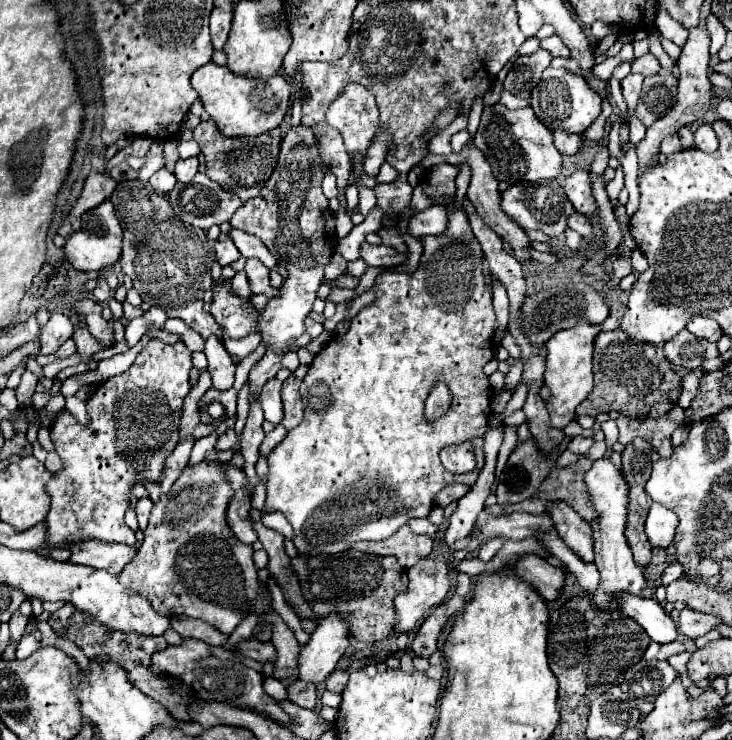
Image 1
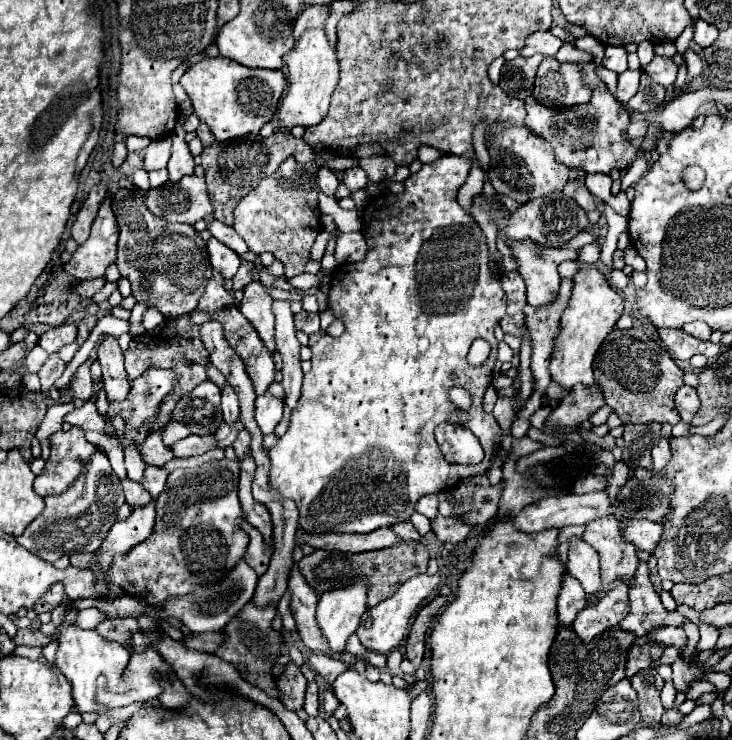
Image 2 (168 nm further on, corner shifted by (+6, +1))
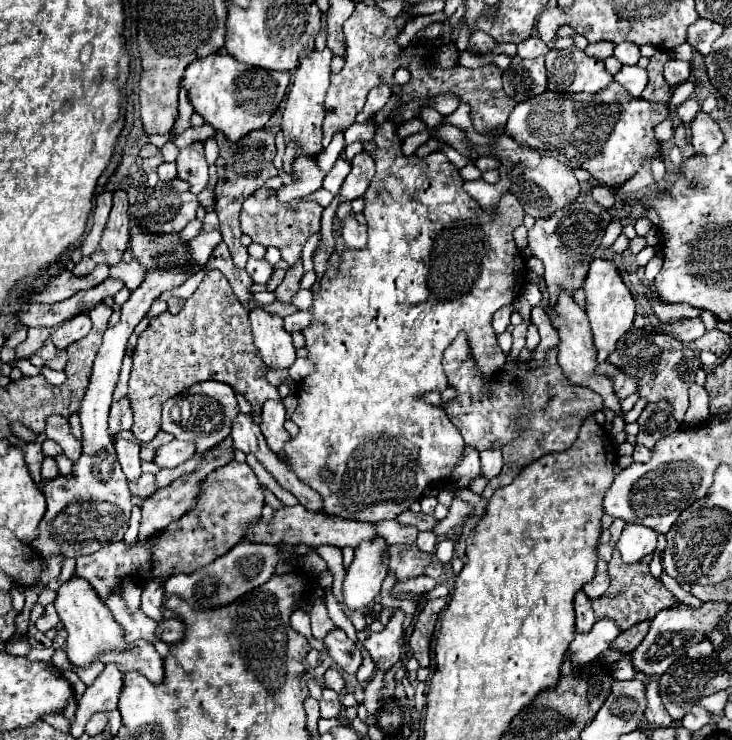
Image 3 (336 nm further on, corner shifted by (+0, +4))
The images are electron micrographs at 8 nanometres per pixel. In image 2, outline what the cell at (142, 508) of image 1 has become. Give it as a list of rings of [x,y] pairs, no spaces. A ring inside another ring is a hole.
[[[130,479],[122,481],[122,487],[124,487],[126,503],[128,503],[130,507],[144,507],[144,505],[148,505],[148,503],[152,501],[150,493],[148,493],[142,485],[138,485],[138,483],[130,481]]]

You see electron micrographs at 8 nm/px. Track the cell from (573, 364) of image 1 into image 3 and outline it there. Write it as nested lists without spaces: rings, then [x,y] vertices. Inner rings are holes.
[[[596,258],[590,264],[590,272],[584,284],[584,292],[586,292],[586,314],[590,318],[590,326],[594,332],[594,344],[598,350],[598,362],[606,360],[608,354],[614,350],[616,340],[632,326],[634,322],[634,298],[628,290],[628,286],[622,282],[618,268],[614,266],[614,262],[604,260],[604,258]]]

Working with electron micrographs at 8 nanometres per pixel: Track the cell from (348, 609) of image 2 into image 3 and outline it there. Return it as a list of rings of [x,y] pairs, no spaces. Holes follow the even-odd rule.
[[[376,536],[372,540],[364,540],[358,550],[354,552],[354,560],[350,564],[350,568],[346,570],[346,578],[344,578],[344,602],[350,608],[358,608],[358,606],[368,606],[374,596],[380,594],[380,586],[382,580],[388,574],[388,544],[382,536]]]

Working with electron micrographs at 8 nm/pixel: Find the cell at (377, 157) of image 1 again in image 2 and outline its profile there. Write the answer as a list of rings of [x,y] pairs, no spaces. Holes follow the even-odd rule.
[[[352,167],[352,169],[346,169],[344,171],[342,183],[350,191],[358,191],[358,189],[364,189],[368,185],[368,175],[366,175],[366,171],[362,167]]]

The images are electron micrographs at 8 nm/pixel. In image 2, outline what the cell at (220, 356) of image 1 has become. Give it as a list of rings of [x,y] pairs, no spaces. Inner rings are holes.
[[[226,383],[226,387],[222,389],[222,415],[226,423],[234,423],[240,415],[240,407],[236,403],[236,393],[232,391],[232,387]]]

